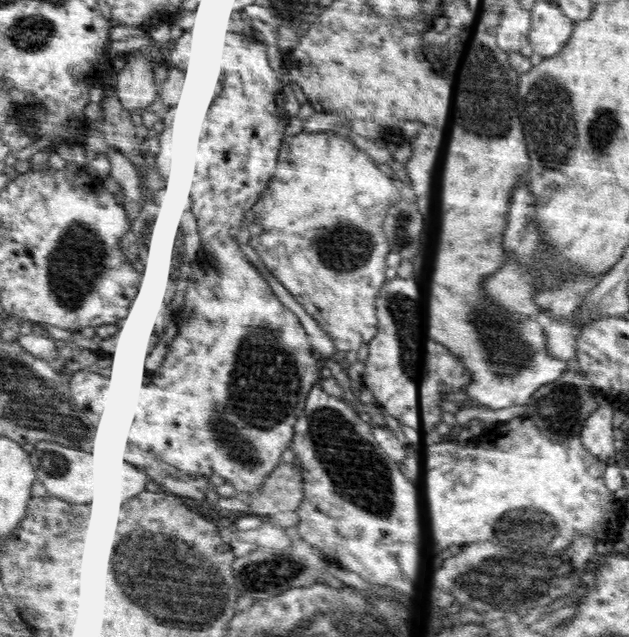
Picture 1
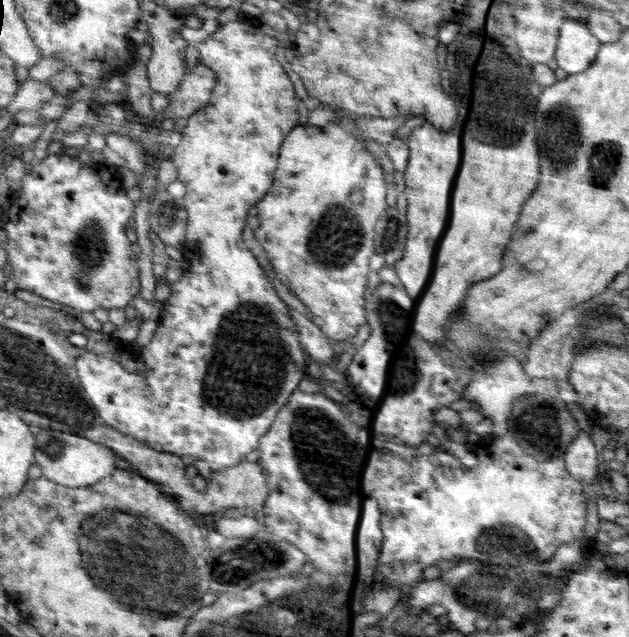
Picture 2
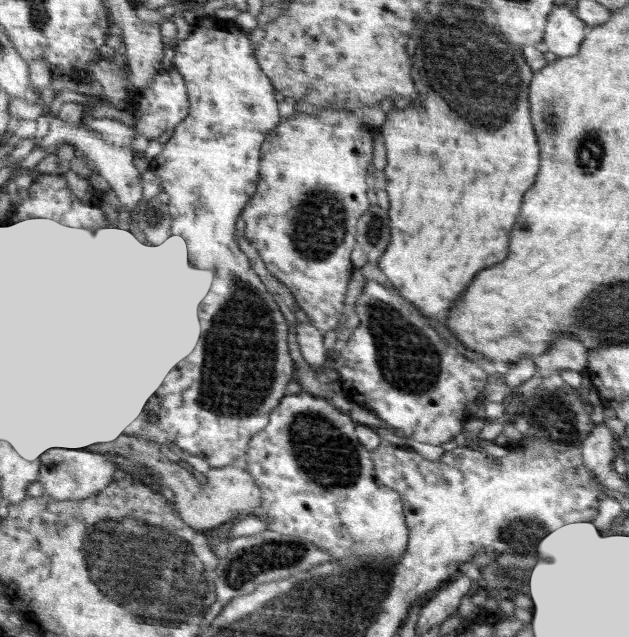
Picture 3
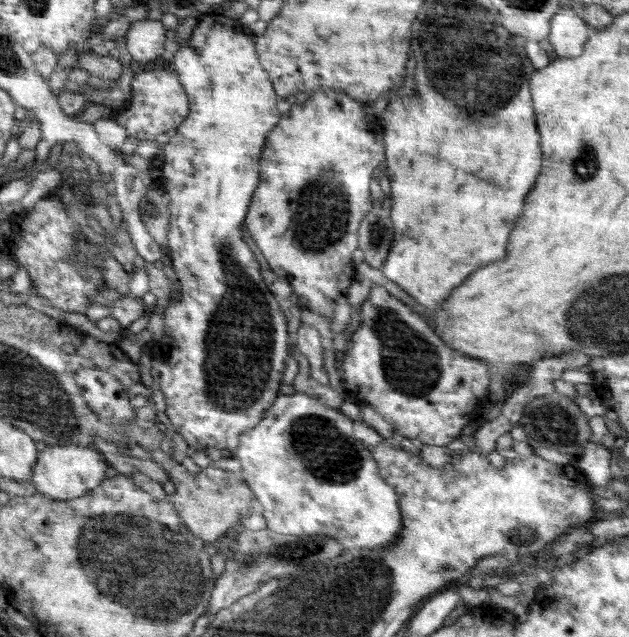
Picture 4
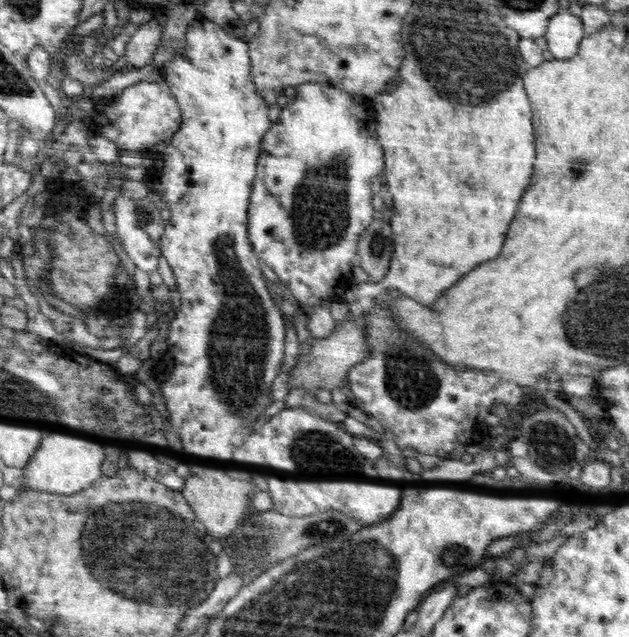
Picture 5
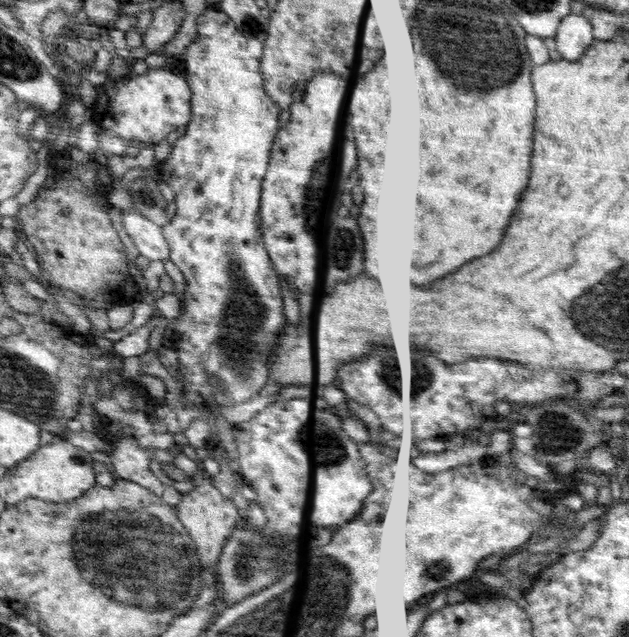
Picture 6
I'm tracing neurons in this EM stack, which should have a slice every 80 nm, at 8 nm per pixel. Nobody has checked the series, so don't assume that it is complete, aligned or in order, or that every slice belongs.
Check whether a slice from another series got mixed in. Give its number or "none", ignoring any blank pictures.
none

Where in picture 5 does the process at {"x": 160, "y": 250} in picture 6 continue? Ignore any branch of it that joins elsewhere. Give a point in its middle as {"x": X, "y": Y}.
{"x": 142, "y": 252}

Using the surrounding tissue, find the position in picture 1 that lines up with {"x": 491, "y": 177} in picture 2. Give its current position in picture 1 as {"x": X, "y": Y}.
{"x": 483, "y": 166}

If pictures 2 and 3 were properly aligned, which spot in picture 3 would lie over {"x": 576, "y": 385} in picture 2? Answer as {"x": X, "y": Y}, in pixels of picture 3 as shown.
{"x": 590, "y": 368}

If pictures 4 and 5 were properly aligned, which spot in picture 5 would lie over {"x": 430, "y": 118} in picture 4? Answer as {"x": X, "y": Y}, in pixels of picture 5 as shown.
{"x": 424, "y": 121}

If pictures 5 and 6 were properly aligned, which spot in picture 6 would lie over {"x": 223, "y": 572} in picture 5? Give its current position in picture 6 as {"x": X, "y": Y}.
{"x": 215, "y": 586}

